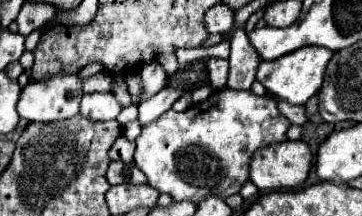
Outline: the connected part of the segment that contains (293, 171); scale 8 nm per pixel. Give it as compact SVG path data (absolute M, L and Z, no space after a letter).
M303 141L275 143L255 153L251 161L251 181L261 191L303 185L313 163L313 153Z

